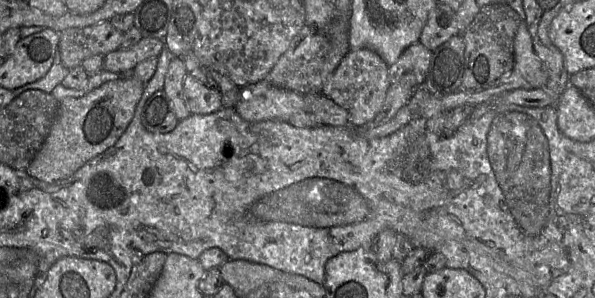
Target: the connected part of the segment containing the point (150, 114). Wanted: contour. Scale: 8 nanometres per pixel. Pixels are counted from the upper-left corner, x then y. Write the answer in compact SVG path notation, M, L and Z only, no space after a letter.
M163 89L156 91L145 102L141 123L147 131L168 133L176 127L178 122L171 102Z

